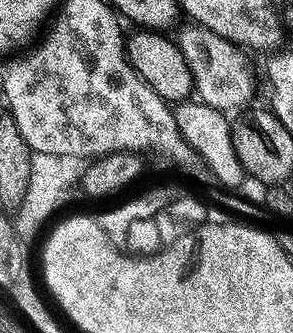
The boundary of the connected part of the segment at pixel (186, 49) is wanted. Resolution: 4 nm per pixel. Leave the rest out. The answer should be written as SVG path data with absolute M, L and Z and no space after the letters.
M187 22L185 26L177 28L176 42L180 53L184 53L184 61L188 61L194 82L193 94L199 99L197 102L212 108L215 113L244 106L254 95L254 71L246 60L247 52L232 41L224 41L224 37L212 33L212 29L204 29L199 23Z

